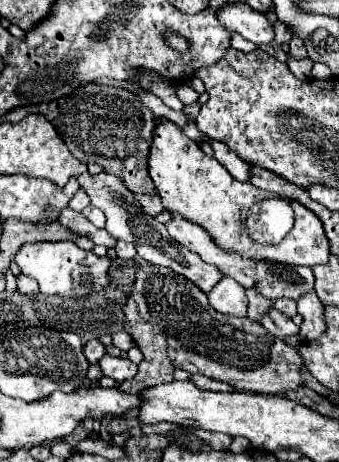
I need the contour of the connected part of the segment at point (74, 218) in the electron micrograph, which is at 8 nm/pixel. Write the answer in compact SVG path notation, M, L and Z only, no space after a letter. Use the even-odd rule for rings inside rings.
M69 206L61 210L59 222L61 222L63 226L67 226L67 230L71 230L71 232L75 232L75 234L79 234L79 236L87 236L87 238L93 240L95 244L101 244L101 246L105 246L105 248L115 246L115 238L111 238L111 234L107 234L107 230L95 228L83 214L71 210Z

